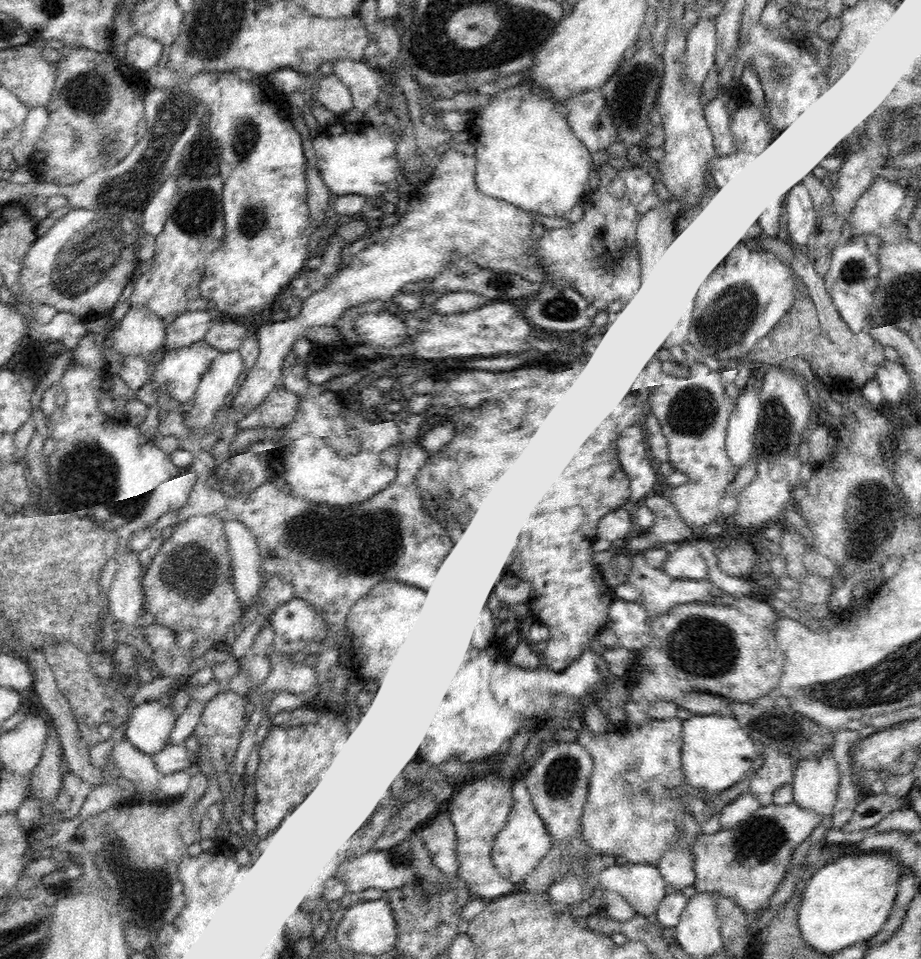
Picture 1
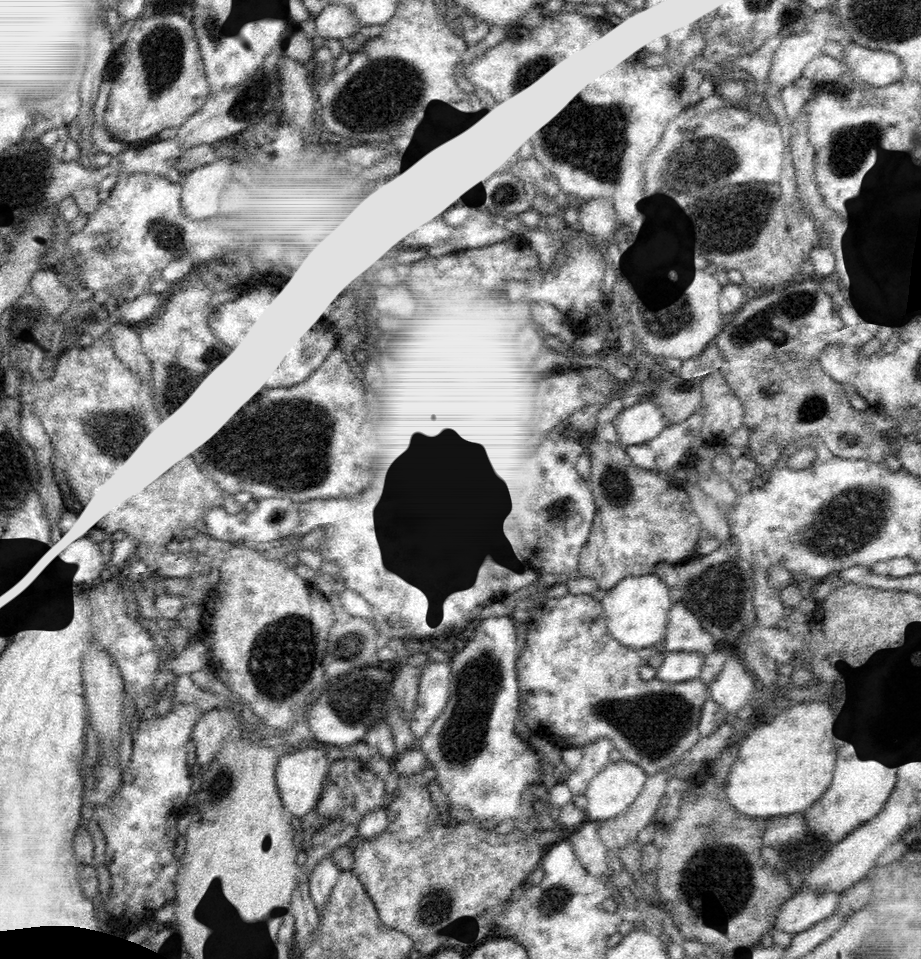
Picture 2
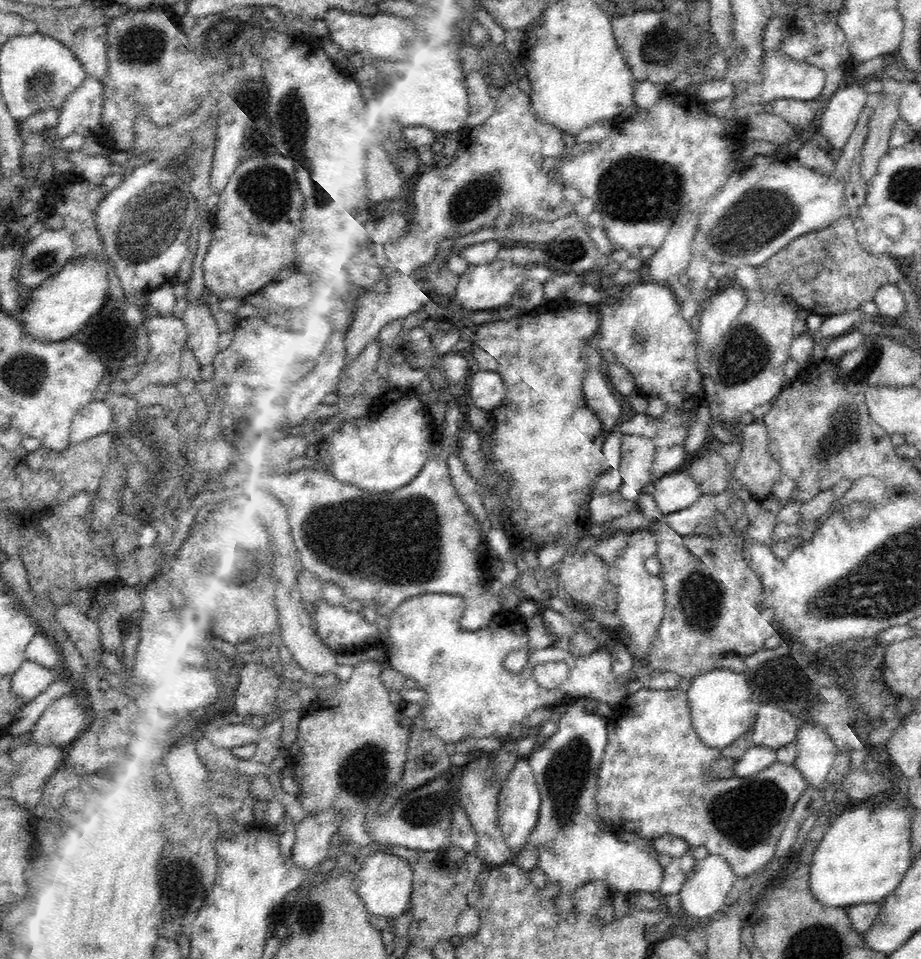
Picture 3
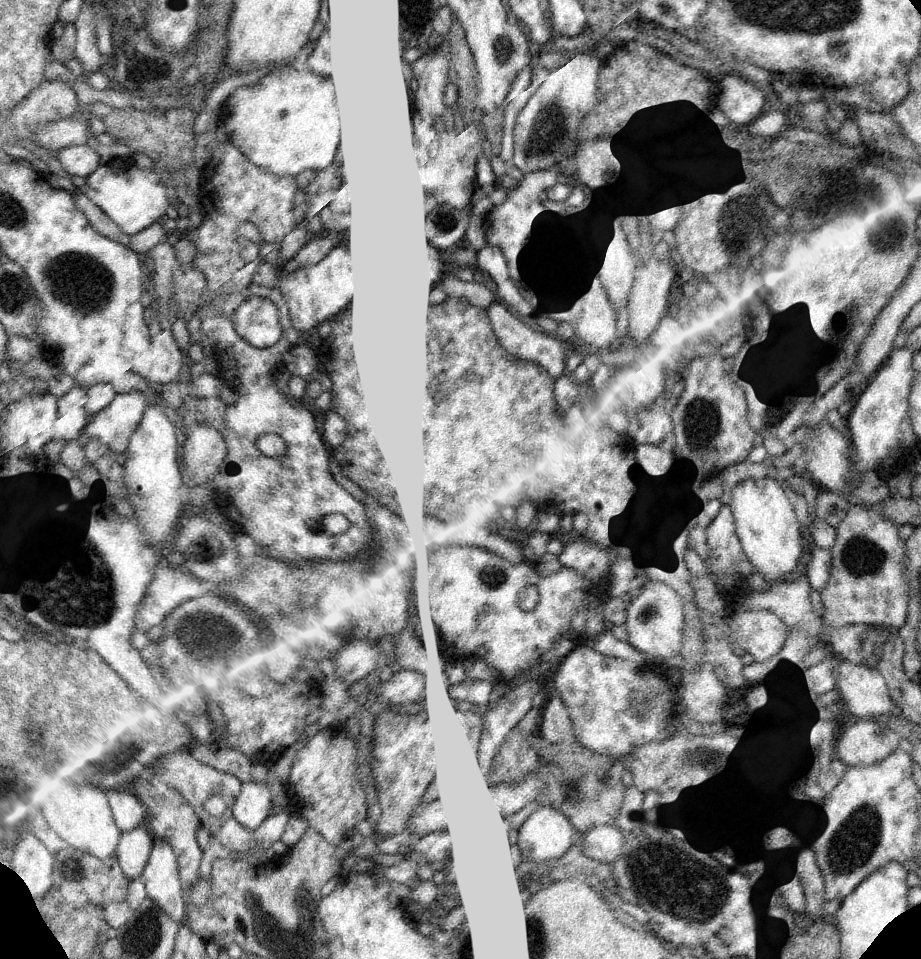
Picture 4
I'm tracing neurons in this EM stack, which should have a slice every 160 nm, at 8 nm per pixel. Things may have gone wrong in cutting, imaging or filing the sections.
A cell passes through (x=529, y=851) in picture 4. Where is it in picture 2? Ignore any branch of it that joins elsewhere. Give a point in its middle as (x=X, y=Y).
(x=301, y=777)

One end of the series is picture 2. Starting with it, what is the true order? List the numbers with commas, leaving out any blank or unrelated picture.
2, 3, 1, 4

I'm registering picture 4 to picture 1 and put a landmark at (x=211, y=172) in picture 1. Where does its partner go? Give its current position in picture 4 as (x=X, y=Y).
(x=9, y=265)

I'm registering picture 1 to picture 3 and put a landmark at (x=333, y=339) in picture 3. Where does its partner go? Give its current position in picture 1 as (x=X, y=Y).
(x=247, y=371)

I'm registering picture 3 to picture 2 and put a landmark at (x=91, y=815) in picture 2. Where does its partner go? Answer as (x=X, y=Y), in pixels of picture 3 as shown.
(x=179, y=934)

